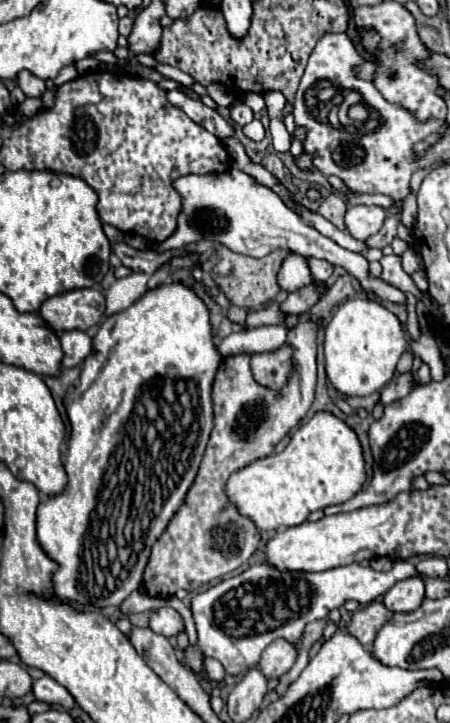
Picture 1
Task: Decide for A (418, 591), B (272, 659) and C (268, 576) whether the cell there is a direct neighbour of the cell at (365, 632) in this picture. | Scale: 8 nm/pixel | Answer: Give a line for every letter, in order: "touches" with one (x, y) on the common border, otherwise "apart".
A: touches (386, 606)
B: apart
C: touches (370, 601)

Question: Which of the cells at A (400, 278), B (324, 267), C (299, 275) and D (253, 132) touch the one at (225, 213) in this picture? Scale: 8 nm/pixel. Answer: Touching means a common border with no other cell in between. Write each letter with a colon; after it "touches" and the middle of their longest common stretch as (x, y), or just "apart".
A: touches (391, 285)
B: touches (322, 259)
C: touches (299, 253)
D: apart

